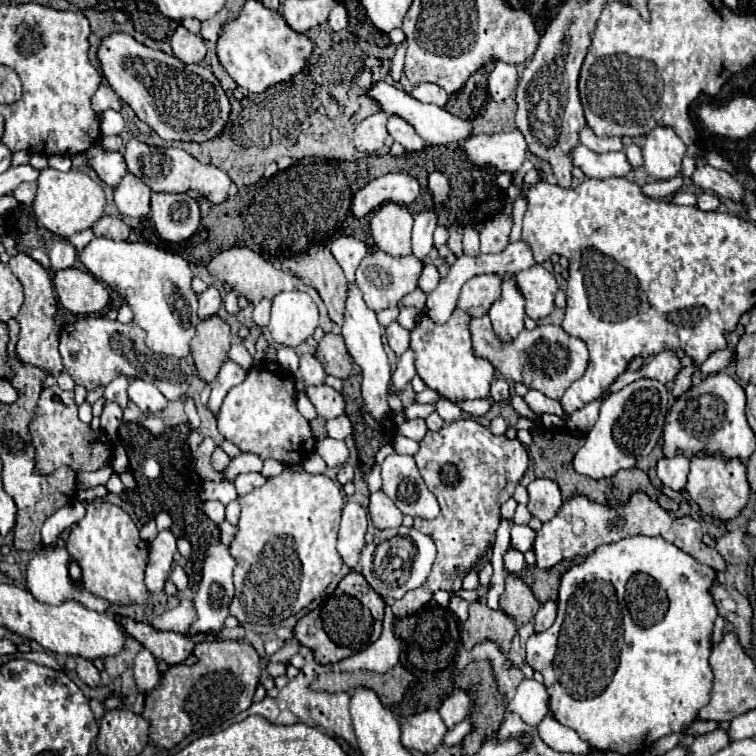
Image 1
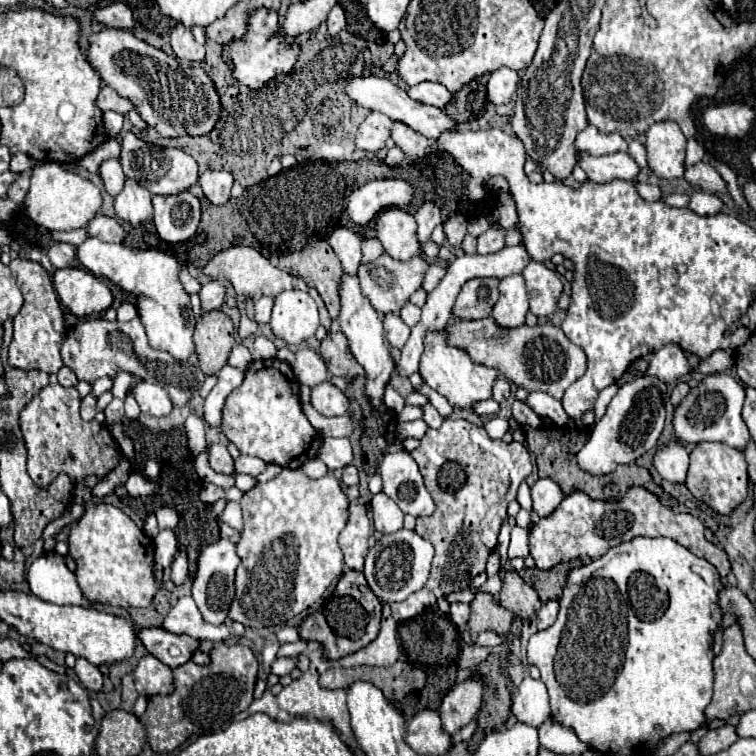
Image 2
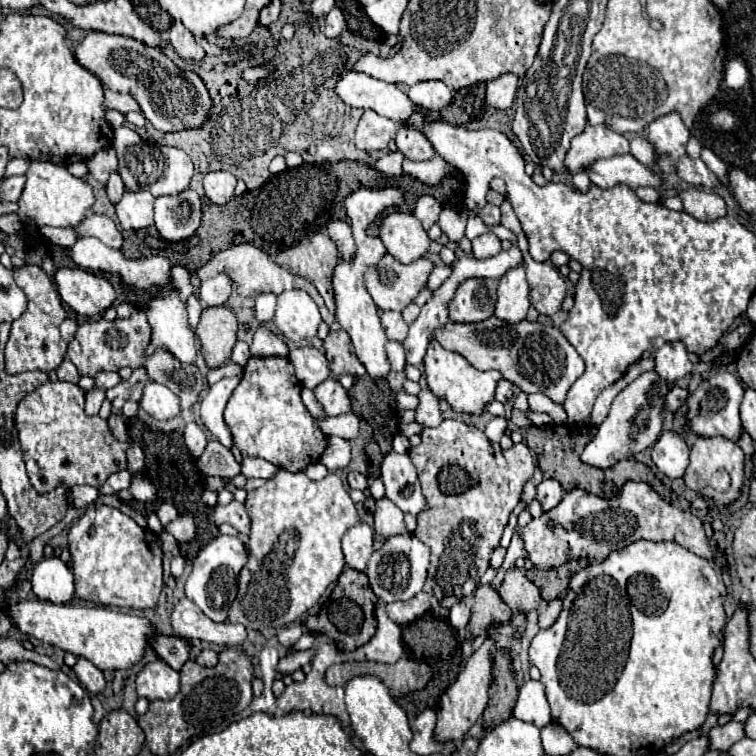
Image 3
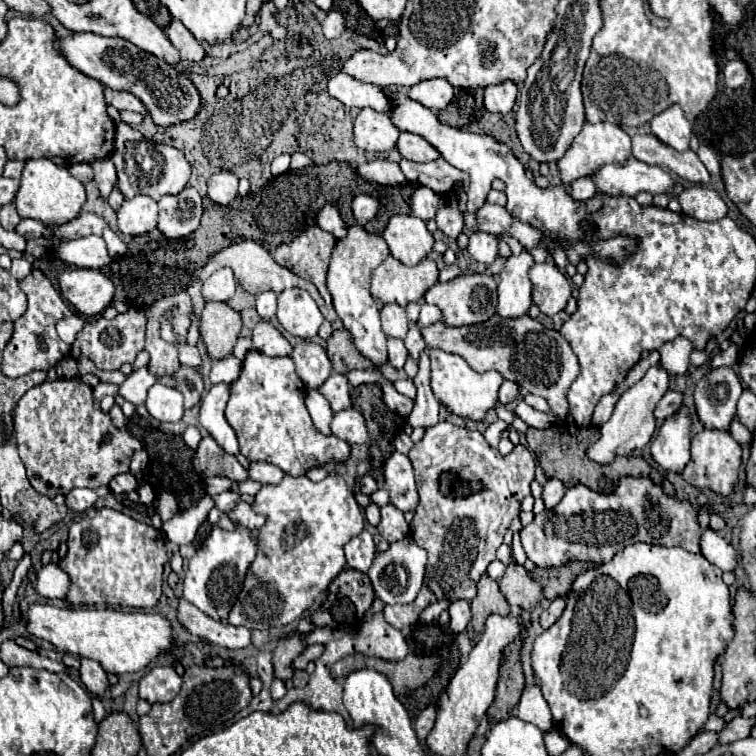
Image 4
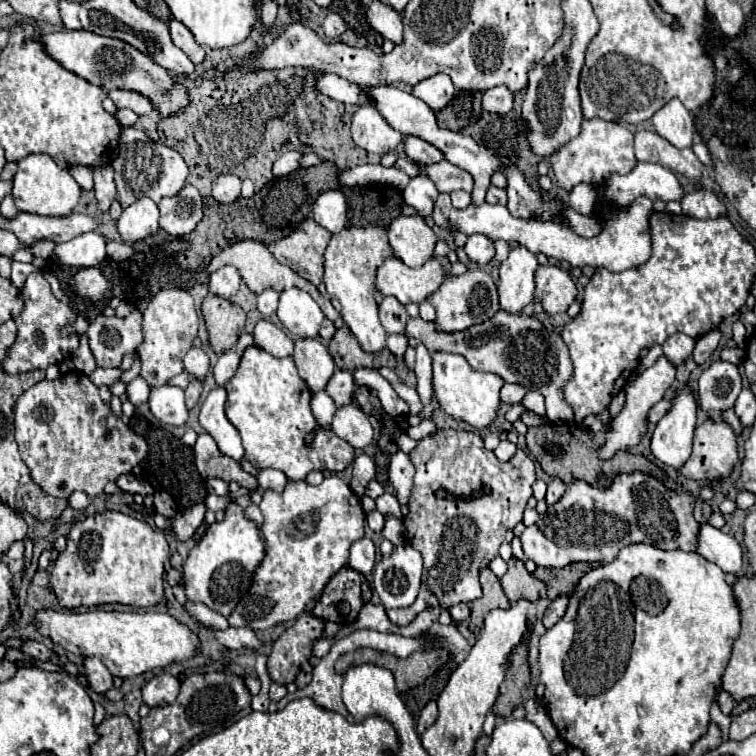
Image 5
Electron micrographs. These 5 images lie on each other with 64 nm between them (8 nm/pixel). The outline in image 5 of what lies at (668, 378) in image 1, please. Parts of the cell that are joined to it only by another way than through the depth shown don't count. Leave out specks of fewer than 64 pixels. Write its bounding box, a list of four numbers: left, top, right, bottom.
[662,334,744,368]

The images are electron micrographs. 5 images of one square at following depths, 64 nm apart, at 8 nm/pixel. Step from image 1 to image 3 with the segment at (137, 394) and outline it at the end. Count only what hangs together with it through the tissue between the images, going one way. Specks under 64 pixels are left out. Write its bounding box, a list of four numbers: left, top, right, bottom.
[140,382,180,420]

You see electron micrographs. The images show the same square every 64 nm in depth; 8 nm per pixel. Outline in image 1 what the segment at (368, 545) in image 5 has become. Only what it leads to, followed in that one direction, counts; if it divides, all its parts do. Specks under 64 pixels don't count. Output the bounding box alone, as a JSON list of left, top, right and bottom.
[338,502,368,568]

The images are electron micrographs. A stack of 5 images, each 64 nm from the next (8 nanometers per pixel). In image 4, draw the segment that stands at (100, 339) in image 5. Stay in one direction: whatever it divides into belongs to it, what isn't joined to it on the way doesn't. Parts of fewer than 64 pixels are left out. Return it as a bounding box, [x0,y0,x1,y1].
[72,308,146,370]

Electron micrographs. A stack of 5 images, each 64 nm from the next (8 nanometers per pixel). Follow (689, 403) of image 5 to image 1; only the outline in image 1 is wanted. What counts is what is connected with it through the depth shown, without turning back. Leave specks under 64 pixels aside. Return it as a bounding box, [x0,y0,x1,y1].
[658,456,688,492]

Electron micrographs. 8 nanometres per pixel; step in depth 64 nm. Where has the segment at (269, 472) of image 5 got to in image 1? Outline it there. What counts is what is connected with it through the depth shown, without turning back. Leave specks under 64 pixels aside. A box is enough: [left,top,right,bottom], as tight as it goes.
[222,454,262,480]

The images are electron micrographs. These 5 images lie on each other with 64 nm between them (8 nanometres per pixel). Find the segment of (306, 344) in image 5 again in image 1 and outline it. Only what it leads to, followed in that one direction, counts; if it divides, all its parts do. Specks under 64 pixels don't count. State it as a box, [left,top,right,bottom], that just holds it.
[298,354,326,384]

